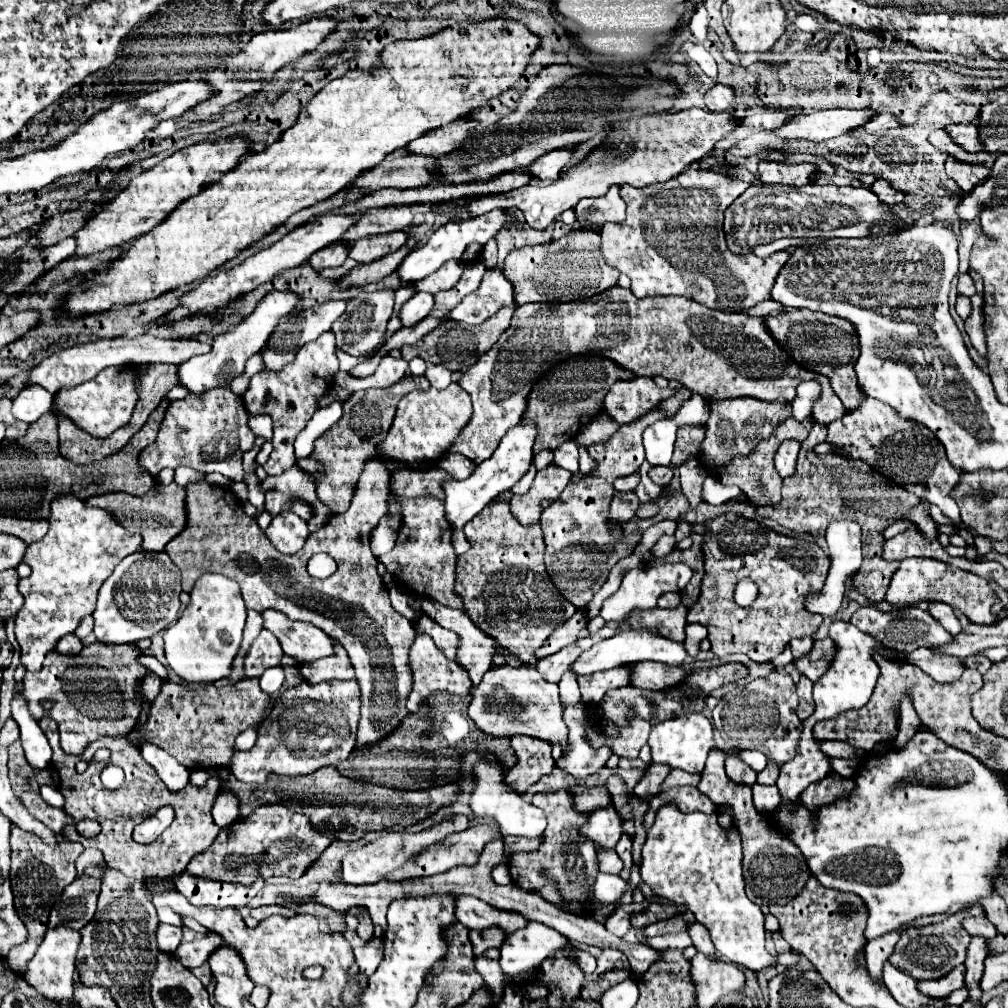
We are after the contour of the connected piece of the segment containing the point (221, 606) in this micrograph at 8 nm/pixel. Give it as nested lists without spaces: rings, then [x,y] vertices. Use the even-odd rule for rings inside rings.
[[[206,573],[190,591],[190,603],[180,619],[166,629],[166,661],[168,667],[186,683],[214,683],[228,677],[232,661],[238,653],[246,623],[246,607],[240,585],[224,575]]]

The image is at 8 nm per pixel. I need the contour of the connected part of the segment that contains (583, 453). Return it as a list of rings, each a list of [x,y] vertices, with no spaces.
[[[580,447],[580,473],[572,475],[572,481],[578,481],[584,473],[590,473],[596,467],[596,461],[588,455],[588,451],[584,447]]]

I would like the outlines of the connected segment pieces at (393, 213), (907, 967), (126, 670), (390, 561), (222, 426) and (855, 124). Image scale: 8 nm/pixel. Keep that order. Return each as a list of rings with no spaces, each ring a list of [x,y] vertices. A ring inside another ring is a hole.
[[[390,207],[390,209],[374,209],[366,215],[362,215],[346,233],[344,241],[354,243],[360,237],[366,235],[378,235],[378,233],[390,233],[390,231],[408,231],[412,223],[412,211],[410,207]]]
[[[976,903],[970,909],[958,911],[940,923],[926,925],[926,927],[914,927],[912,931],[906,931],[900,937],[900,941],[896,943],[894,953],[890,955],[892,963],[896,963],[898,969],[912,975],[914,979],[940,979],[940,977],[944,977],[950,969],[958,967],[966,959],[968,943],[972,941],[972,937],[968,935],[968,931],[964,931],[962,921],[968,917],[986,917],[986,911],[980,903]]]
[[[96,643],[96,657],[106,659],[102,667],[78,665],[76,659],[64,657],[56,651],[48,653],[44,659],[44,667],[36,675],[24,677],[24,699],[32,717],[38,721],[40,717],[52,717],[60,729],[60,743],[66,753],[80,755],[80,751],[100,735],[122,735],[130,733],[136,725],[140,705],[136,701],[136,683],[144,677],[146,669],[136,663],[138,655],[136,645],[104,645]],[[42,701],[52,701],[50,709],[42,707]]]
[[[400,497],[398,503],[400,503],[402,525],[394,549],[386,555],[380,555],[380,563],[396,579],[396,585],[400,585],[408,595],[436,599],[444,607],[464,611],[464,601],[454,591],[456,553],[452,547],[452,527],[444,515],[444,503],[432,497],[416,497],[416,499]]]
[[[216,387],[204,391],[204,395],[190,393],[168,405],[156,441],[140,453],[140,465],[152,477],[166,467],[186,465],[196,471],[218,471],[230,481],[240,481],[244,477],[242,455],[254,447],[254,439],[256,435],[248,427],[248,411],[242,397],[234,395],[230,387]]]
[[[826,109],[810,115],[796,115],[776,133],[786,141],[796,137],[804,137],[810,141],[828,141],[862,127],[874,115],[876,113],[872,109]]]

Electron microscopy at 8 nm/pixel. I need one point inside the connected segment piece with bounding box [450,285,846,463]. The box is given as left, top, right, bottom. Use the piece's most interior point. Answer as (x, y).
(718, 354)

